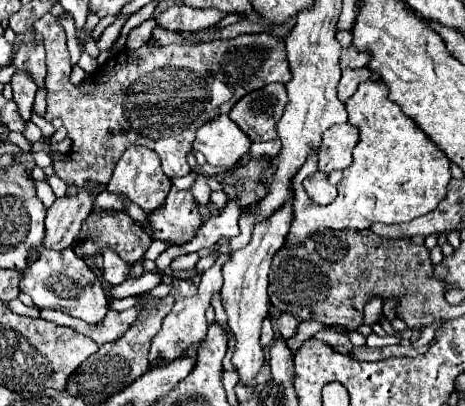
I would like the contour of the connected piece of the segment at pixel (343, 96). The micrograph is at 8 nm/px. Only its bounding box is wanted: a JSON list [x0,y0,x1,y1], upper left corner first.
[337,67,371,103]

